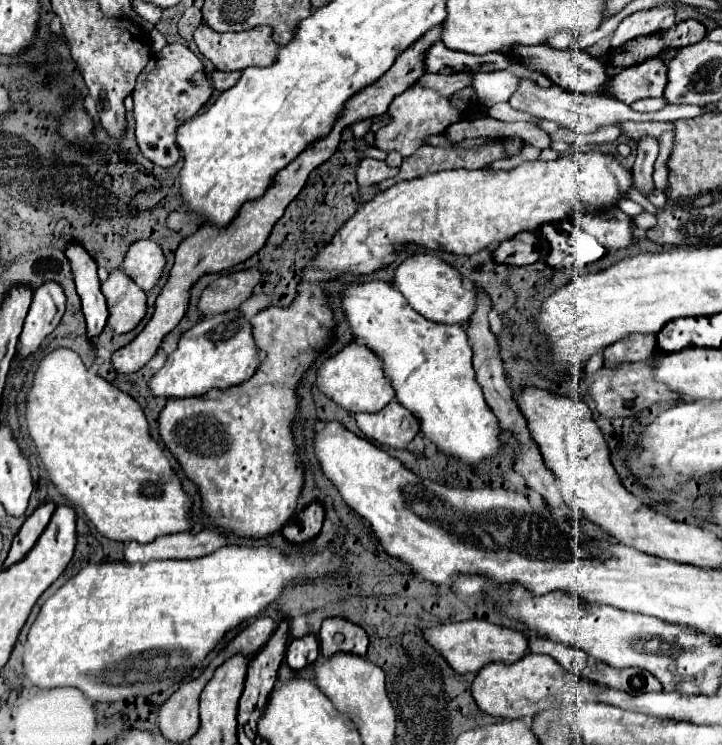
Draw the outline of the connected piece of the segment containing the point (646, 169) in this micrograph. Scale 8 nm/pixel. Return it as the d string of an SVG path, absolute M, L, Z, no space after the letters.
M644 137L638 141L638 155L632 167L634 175L634 185L642 195L648 195L654 189L652 183L652 167L658 157L658 141L652 137Z

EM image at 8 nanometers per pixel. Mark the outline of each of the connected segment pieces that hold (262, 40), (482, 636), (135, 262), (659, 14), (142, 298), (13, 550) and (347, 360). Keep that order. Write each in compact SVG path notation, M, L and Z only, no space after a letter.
M202 25L194 31L194 43L198 47L198 51L210 59L214 63L216 69L220 71L240 71L244 67L264 67L264 65L272 65L276 63L276 51L280 49L280 45L274 43L272 39L272 27L260 25L242 33L216 33L214 29L210 29L208 25Z
M482 619L444 623L444 625L430 627L424 631L424 639L428 639L428 645L432 645L436 651L440 651L444 655L446 663L456 673L470 673L470 671L476 673L492 661L514 663L516 659L524 657L528 651L528 639L520 631L500 627L500 625L482 621Z
M136 241L124 259L126 275L130 275L144 291L156 287L158 279L162 277L164 265L166 257L160 245L154 241Z
M672 3L672 7L652 7L652 9L642 9L636 11L632 15L628 15L616 29L614 37L612 37L612 47L622 47L626 41L640 37L640 35L650 35L656 33L660 29L660 23L674 15L678 9L676 3Z
M116 269L110 273L108 281L102 283L102 293L108 301L110 317L108 323L116 333L130 333L146 315L146 293Z
M44 501L42 505L36 507L36 511L32 515L26 517L22 529L18 531L18 535L12 541L12 547L10 547L10 553L8 553L8 559L6 559L4 567L20 561L34 547L34 543L38 541L38 537L46 529L46 525L48 525L54 509L56 509L56 505L52 501Z
M352 341L318 369L318 389L350 413L376 413L394 399L394 389L384 375L382 359L362 341Z

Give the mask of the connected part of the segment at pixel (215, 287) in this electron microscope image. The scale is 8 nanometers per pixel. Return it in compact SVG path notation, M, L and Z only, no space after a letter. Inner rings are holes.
M258 267L232 271L228 275L218 277L204 289L202 299L198 303L200 311L206 315L218 315L224 311L238 309L252 295L252 289L258 285L260 277L262 271Z

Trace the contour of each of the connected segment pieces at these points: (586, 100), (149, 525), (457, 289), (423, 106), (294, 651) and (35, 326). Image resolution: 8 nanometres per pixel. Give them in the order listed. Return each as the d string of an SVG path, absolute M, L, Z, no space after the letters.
M524 79L520 83L518 91L510 97L508 103L514 109L532 113L532 115L536 115L540 119L554 121L560 127L570 127L576 133L596 133L604 125L620 125L624 121L676 121L676 119L682 119L682 117L696 117L696 115L704 113L704 107L696 107L696 105L666 105L664 109L660 109L656 113L636 113L636 111L630 109L630 105L620 103L614 97L562 91L560 87L554 87L554 85L548 87L548 89L540 89L530 79Z
M56 349L40 361L34 387L28 395L26 419L28 433L36 443L38 457L46 465L52 483L66 495L70 505L82 509L104 537L122 543L150 543L156 537L192 529L192 499L182 489L164 449L150 435L142 407L106 379L90 375L72 349Z
M412 255L408 257L398 269L394 279L396 289L408 299L410 307L418 311L422 317L434 321L434 323L468 323L474 309L476 309L476 293L468 287L464 287L462 275L458 269L450 267L438 257L432 255Z
M418 83L396 95L394 105L388 111L390 121L376 133L376 147L382 151L398 151L404 159L414 155L420 145L426 143L430 135L442 135L452 123L458 123L464 117L464 111L452 107L448 97L442 97L438 91L430 87L420 87Z
M304 635L302 639L294 639L288 645L286 651L286 661L290 665L290 669L300 671L306 665L312 665L318 659L320 651L318 651L318 641L314 635Z
M48 281L36 289L28 317L24 321L24 329L20 333L20 349L16 353L20 363L42 347L46 337L60 323L64 307L66 307L66 295L58 283Z

